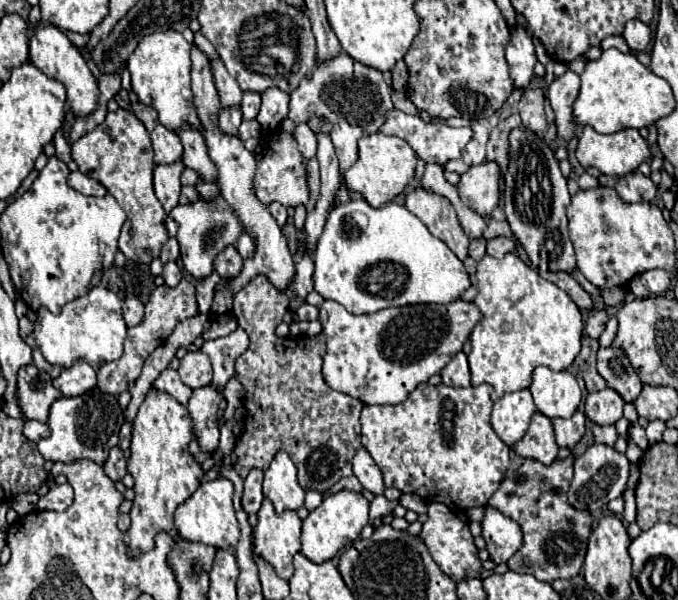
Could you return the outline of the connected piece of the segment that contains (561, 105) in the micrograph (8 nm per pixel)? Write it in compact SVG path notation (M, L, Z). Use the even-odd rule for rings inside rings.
M567 70L549 86L549 102L555 110L557 134L563 140L571 140L577 134L577 126L571 120L571 106L579 94L579 74Z

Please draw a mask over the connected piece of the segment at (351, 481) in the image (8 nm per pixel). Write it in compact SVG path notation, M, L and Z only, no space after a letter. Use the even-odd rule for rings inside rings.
M347 476L347 478L341 478L337 484L333 484L327 492L323 492L325 496L331 496L335 492L343 492L343 490L349 490L349 492L363 492L363 486L359 484L359 480L355 476Z

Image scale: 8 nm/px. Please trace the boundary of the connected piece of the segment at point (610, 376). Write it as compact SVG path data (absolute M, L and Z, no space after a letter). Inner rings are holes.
M601 348L597 354L597 372L605 378L607 386L621 394L625 402L633 402L643 388L635 368L631 368L631 362L621 348Z

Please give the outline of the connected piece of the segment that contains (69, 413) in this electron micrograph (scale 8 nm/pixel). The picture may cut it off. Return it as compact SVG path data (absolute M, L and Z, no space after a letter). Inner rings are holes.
M93 388L75 398L57 398L51 406L47 424L51 428L51 436L39 440L39 452L45 460L73 462L79 458L89 458L95 464L103 464L107 460L107 452L119 444L119 430L125 424L125 418L117 396Z

